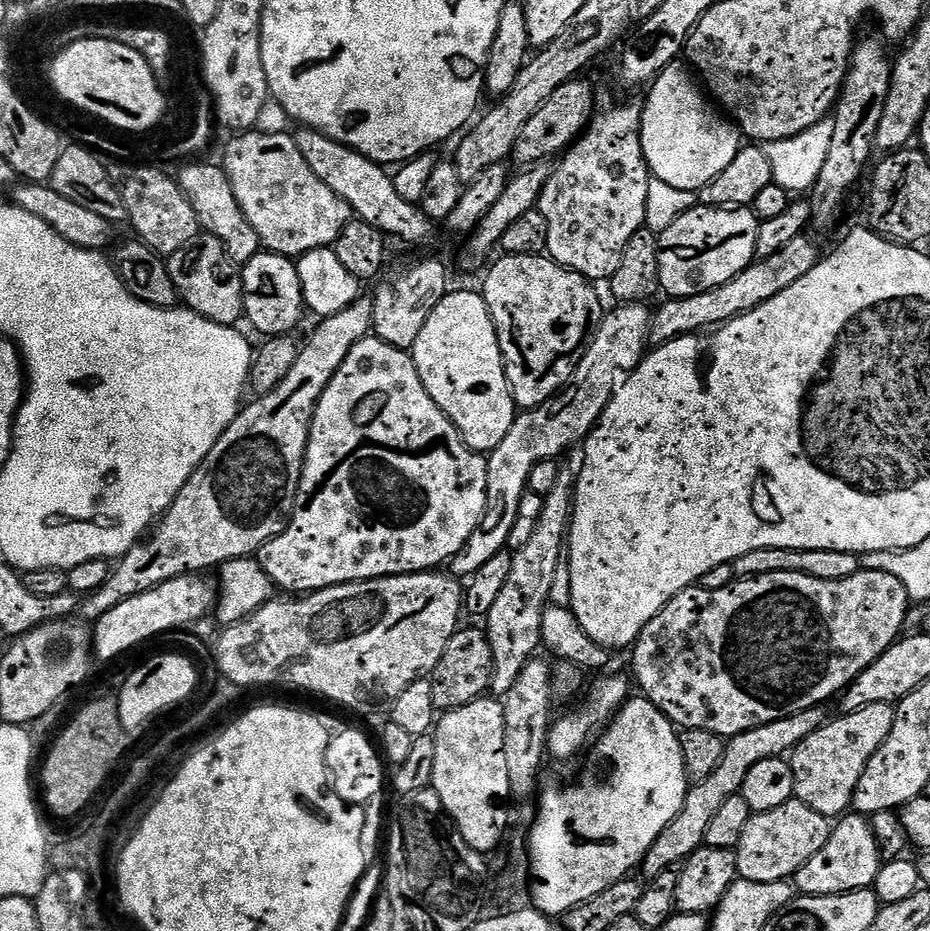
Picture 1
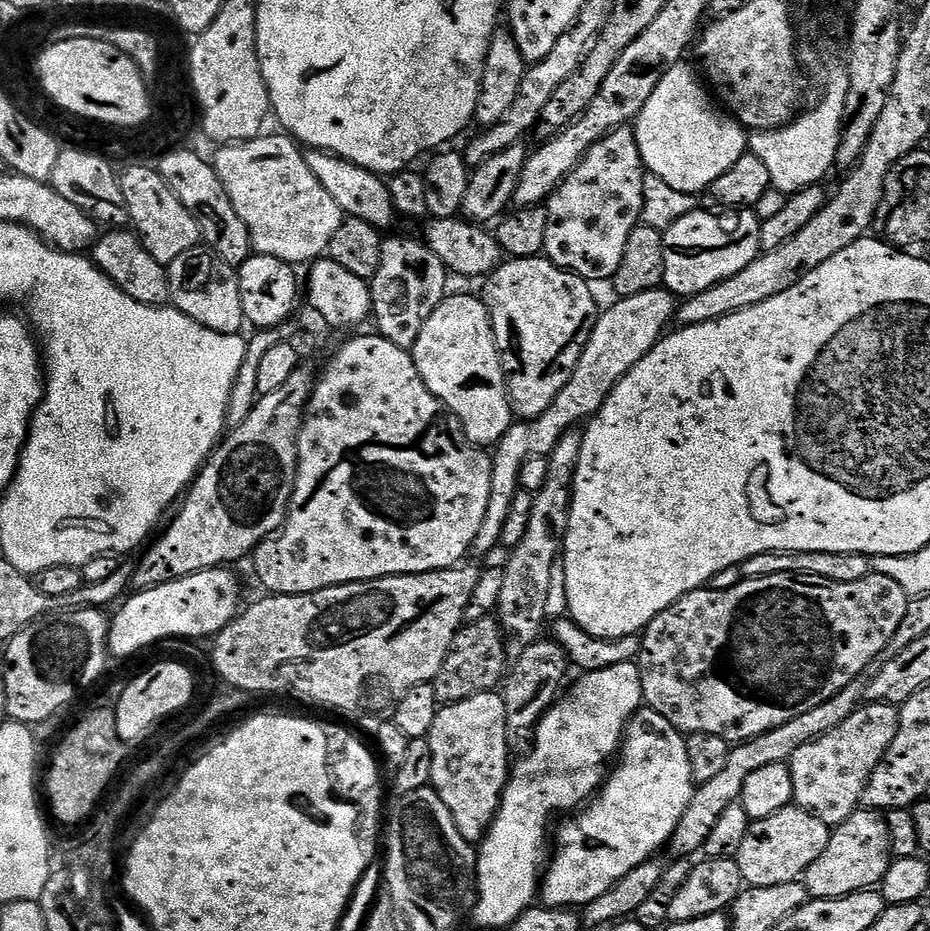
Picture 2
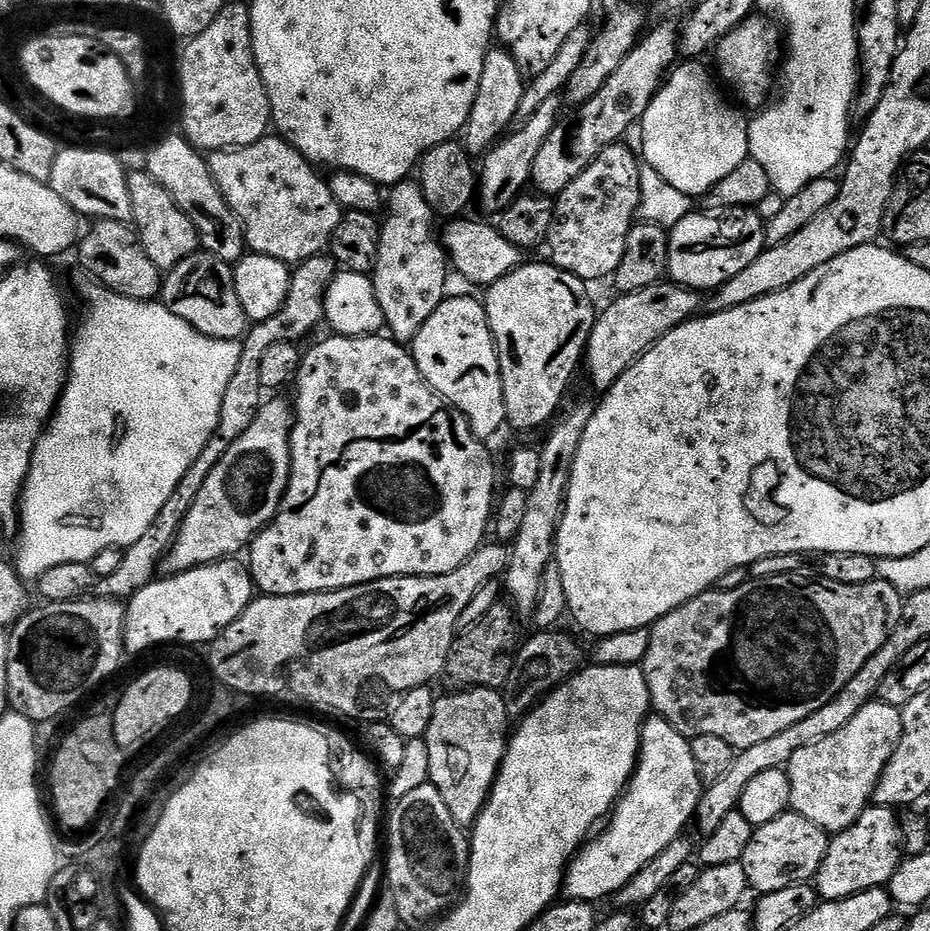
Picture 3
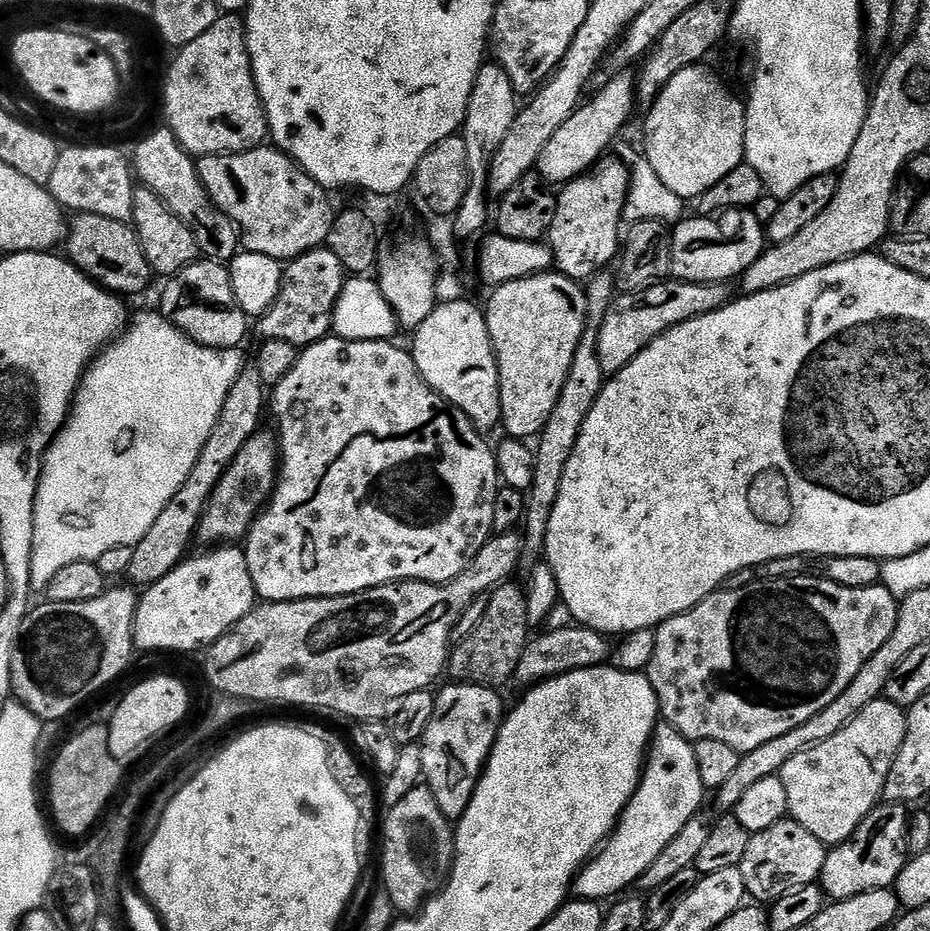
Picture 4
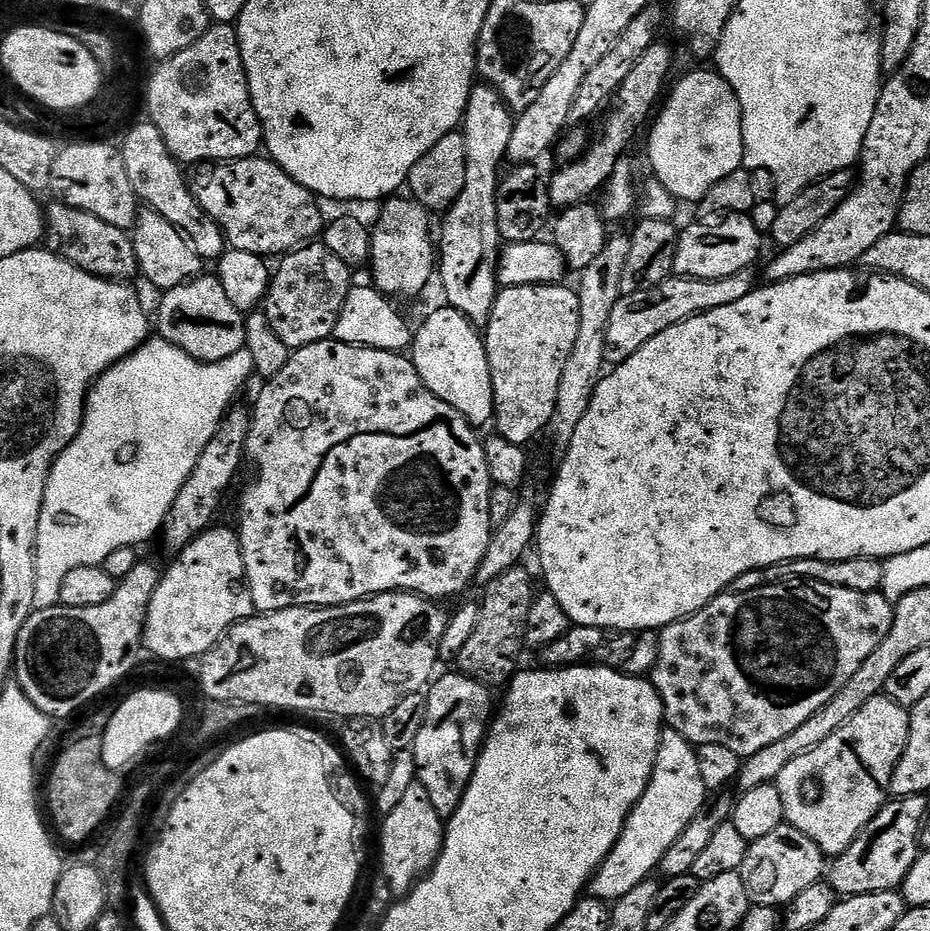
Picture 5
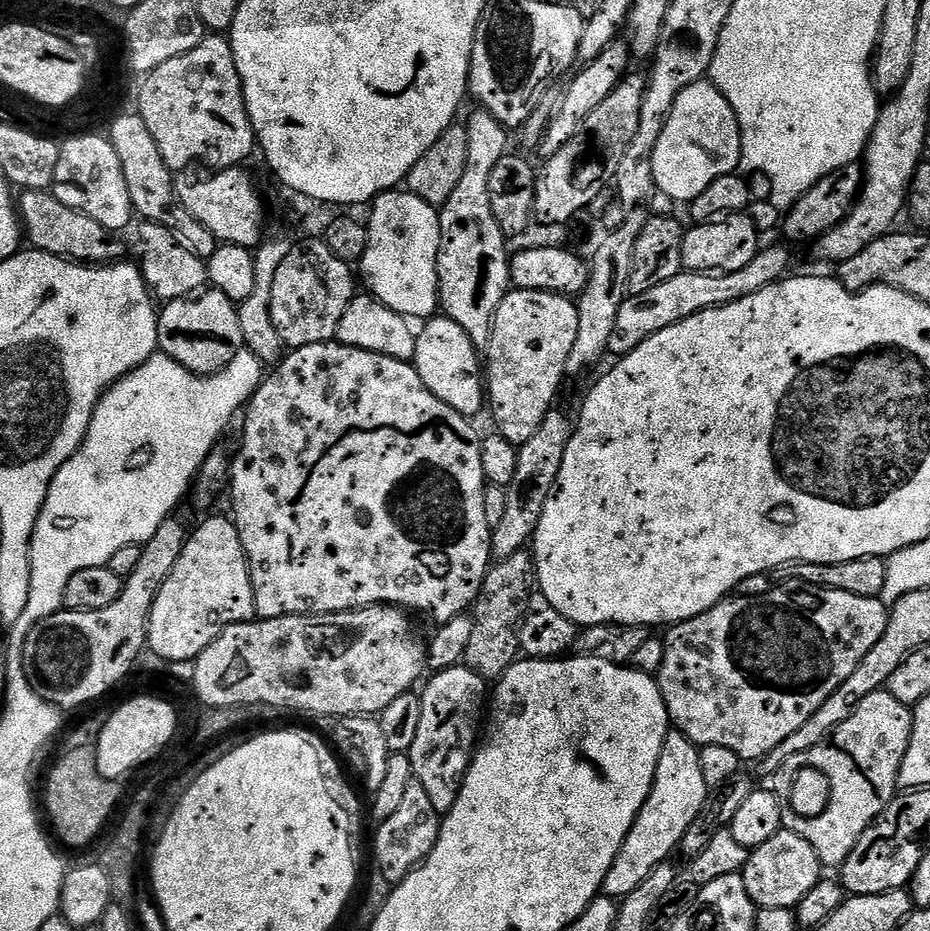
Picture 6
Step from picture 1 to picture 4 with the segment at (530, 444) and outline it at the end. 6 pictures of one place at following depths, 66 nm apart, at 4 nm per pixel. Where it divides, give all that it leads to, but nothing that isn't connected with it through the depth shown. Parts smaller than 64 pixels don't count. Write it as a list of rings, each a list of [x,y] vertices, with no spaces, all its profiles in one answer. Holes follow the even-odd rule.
[[[669,278],[641,292],[617,295],[600,324],[596,355],[604,362],[613,360],[616,366],[629,364],[648,343],[658,339],[663,332],[724,307],[730,300],[728,288],[729,285],[724,282],[690,284],[687,280]]]

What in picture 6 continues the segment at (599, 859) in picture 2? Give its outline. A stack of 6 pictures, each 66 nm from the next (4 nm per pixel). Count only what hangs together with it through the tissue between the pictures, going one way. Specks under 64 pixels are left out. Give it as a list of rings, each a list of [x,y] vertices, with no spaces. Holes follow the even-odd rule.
[[[669,731],[666,742],[662,746],[662,754],[658,758],[658,770],[652,792],[646,798],[618,858],[614,858],[614,866],[604,879],[603,895],[613,898],[629,896],[658,865],[669,859],[668,855],[680,847],[680,840],[690,830],[694,818],[704,805],[710,789],[702,782],[702,766],[698,766],[700,748],[691,744],[681,732]]]

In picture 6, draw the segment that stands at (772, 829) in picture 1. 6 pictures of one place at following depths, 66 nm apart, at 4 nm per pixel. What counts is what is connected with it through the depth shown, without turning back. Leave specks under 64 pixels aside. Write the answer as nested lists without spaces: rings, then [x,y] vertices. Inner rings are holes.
[[[782,830],[770,838],[770,842],[762,842],[762,846],[751,849],[744,867],[744,881],[750,898],[761,908],[791,908],[814,890],[814,886],[822,878],[822,865],[814,846],[806,842],[798,834]]]

